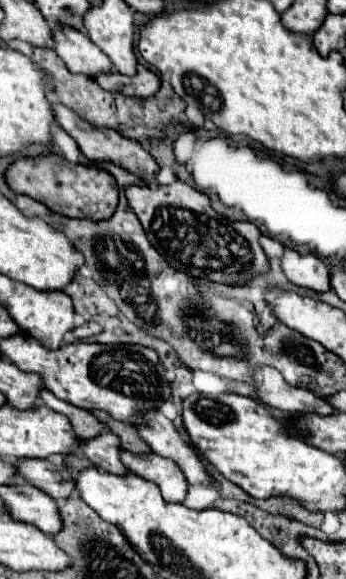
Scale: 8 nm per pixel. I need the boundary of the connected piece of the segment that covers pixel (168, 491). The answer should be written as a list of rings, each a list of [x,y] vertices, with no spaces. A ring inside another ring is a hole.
[[[123,451],[121,459],[131,473],[157,483],[165,501],[169,501],[169,503],[183,503],[185,501],[189,483],[185,479],[183,471],[175,465],[175,461],[159,457],[155,453],[135,455],[129,451]]]

